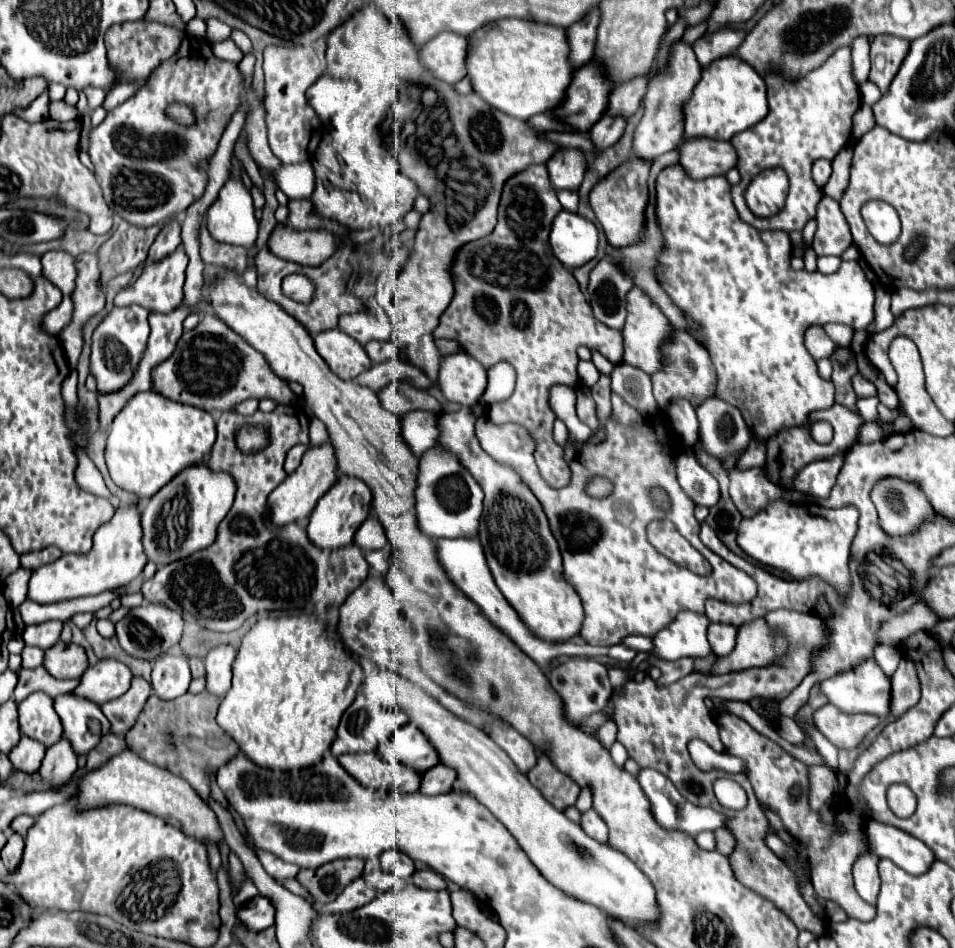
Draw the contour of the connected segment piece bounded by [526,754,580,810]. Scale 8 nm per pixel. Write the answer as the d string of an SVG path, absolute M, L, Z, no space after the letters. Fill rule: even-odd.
M544 754L540 756L538 764L526 776L546 796L546 800L550 800L558 810L572 806L578 798L580 786L574 780L570 780L570 776L560 772L552 764L552 760L548 760L548 756Z

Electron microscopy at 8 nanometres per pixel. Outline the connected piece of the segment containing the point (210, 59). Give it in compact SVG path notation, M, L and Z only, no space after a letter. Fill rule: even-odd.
M186 34L178 52L172 54L168 60L164 60L160 66L156 66L148 82L132 98L128 98L112 112L108 112L108 116L98 128L92 128L88 154L94 164L94 174L98 178L98 184L102 188L104 200L110 206L110 210L120 218L124 218L128 224L144 226L144 228L170 220L180 212L186 212L188 206L192 206L198 198L202 198L208 184L208 172L206 172L208 160L214 156L226 126L230 124L232 116L238 112L242 104L246 106L246 122L244 122L246 148L252 160L258 164L258 168L266 170L274 178L282 162L272 154L268 146L264 94L258 94L254 90L252 80L250 82L244 80L244 74L236 62L224 62L216 58L208 40ZM170 104L190 106L194 110L194 124L184 126L178 124L176 120L170 120L170 116L166 114Z

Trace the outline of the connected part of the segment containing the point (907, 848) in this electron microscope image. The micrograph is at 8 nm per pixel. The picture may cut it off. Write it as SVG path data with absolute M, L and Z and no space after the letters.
M870 820L866 828L870 850L880 858L892 860L910 874L926 872L936 858L920 840L914 840L914 836L900 832L894 826Z

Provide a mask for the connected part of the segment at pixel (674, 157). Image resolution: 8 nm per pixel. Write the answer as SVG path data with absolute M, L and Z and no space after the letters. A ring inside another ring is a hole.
M674 148L672 152L666 152L666 154L658 156L658 158L654 160L654 164L652 164L652 170L660 172L662 168L666 168L666 166L670 166L670 164L676 164L676 162L678 162L678 154L680 154L680 148Z

